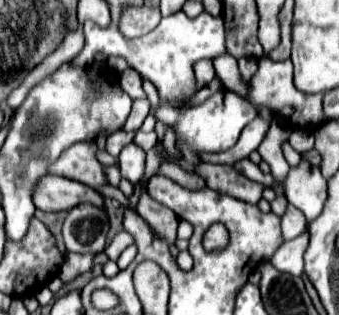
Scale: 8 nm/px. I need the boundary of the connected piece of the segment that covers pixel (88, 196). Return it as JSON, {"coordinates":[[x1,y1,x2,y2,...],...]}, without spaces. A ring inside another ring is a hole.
{"coordinates":[[45,175,37,181,35,189,33,189,33,203,37,209,41,211,63,211,63,209,73,209,75,205,79,203,101,203,103,207,103,197,93,189,93,187,87,187,79,181,73,181,73,179,67,179,67,177,57,177,57,175]]}

